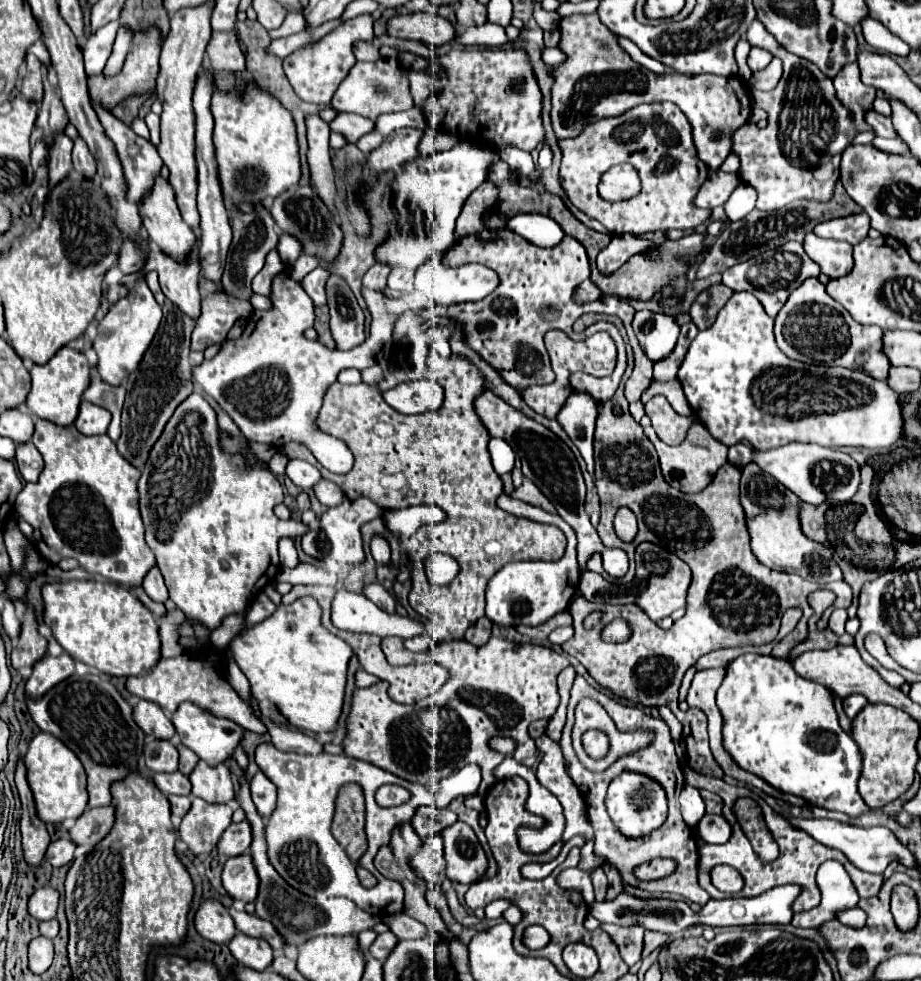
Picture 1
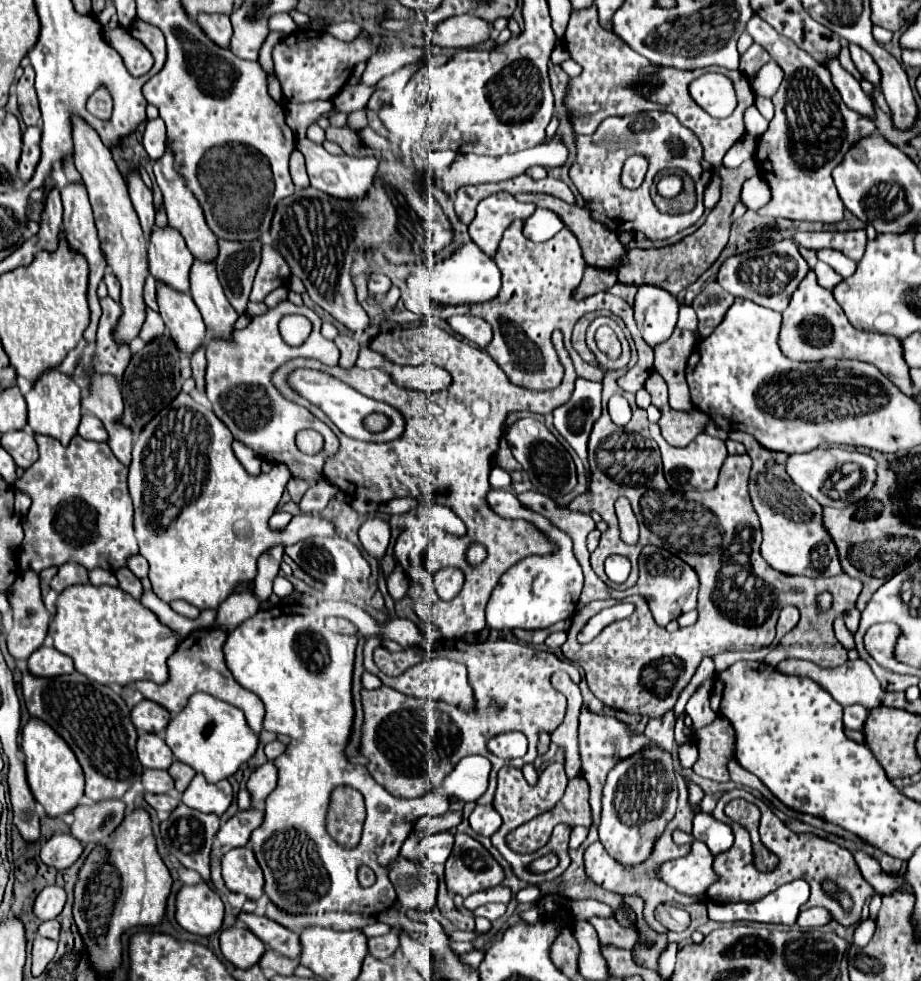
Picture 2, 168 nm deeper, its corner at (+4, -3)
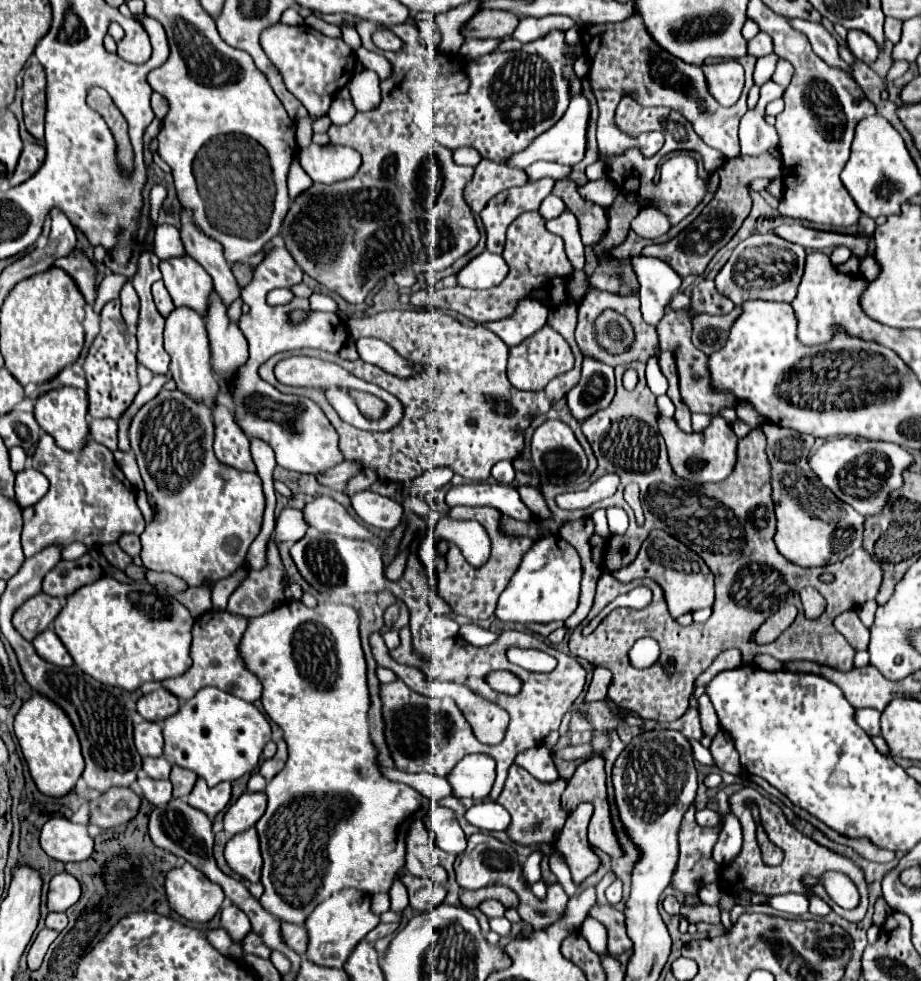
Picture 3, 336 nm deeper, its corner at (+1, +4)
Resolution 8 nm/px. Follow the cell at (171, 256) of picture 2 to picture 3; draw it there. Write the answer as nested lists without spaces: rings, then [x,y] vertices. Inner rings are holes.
[[[184,256],[160,262],[160,270],[166,290],[170,292],[176,308],[186,306],[200,316],[206,316],[208,300],[214,286],[212,278],[204,272],[204,268],[200,268],[190,256]]]

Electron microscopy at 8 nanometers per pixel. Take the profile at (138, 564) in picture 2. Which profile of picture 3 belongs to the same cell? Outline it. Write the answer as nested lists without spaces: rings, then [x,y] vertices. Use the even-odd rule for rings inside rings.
[[[122,534],[118,538],[118,544],[130,556],[138,556],[140,554],[140,536],[136,536],[136,534]]]

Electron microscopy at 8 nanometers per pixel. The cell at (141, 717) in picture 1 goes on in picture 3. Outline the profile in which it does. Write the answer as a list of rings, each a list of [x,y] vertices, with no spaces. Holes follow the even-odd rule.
[[[158,688],[146,696],[142,696],[136,702],[136,710],[142,718],[150,720],[150,722],[162,722],[168,716],[176,714],[180,708],[180,700],[168,692],[166,688]]]

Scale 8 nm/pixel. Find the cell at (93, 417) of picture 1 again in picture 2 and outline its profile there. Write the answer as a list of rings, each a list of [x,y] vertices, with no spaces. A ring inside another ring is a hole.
[[[83,415],[79,423],[79,435],[83,439],[93,439],[93,441],[107,441],[105,427],[101,427],[101,421],[95,415]]]

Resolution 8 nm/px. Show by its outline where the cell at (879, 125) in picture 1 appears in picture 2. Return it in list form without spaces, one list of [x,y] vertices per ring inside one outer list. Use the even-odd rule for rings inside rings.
[[[833,59],[829,63],[829,71],[831,71],[831,77],[833,77],[833,85],[837,87],[837,91],[841,93],[843,97],[843,103],[861,113],[863,117],[875,121],[875,109],[873,109],[873,101],[863,93],[861,85],[857,79],[853,79],[853,75],[849,75],[841,65],[839,65],[839,59]]]

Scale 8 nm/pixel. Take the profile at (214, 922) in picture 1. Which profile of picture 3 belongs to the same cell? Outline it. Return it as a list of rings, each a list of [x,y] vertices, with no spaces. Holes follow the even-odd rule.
[[[188,862],[166,874],[164,888],[170,908],[192,922],[212,920],[224,902],[224,890]]]

